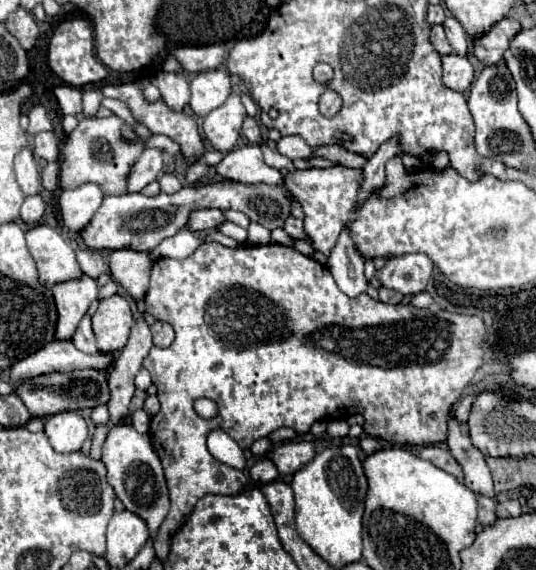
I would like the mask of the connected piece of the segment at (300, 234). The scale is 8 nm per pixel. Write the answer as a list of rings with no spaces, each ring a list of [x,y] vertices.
[[[291,215],[287,221],[285,221],[285,231],[287,231],[287,235],[289,235],[289,237],[293,237],[293,239],[303,239],[303,241],[311,243],[309,235],[305,235],[303,221],[301,221],[301,219],[295,219],[293,215]]]

